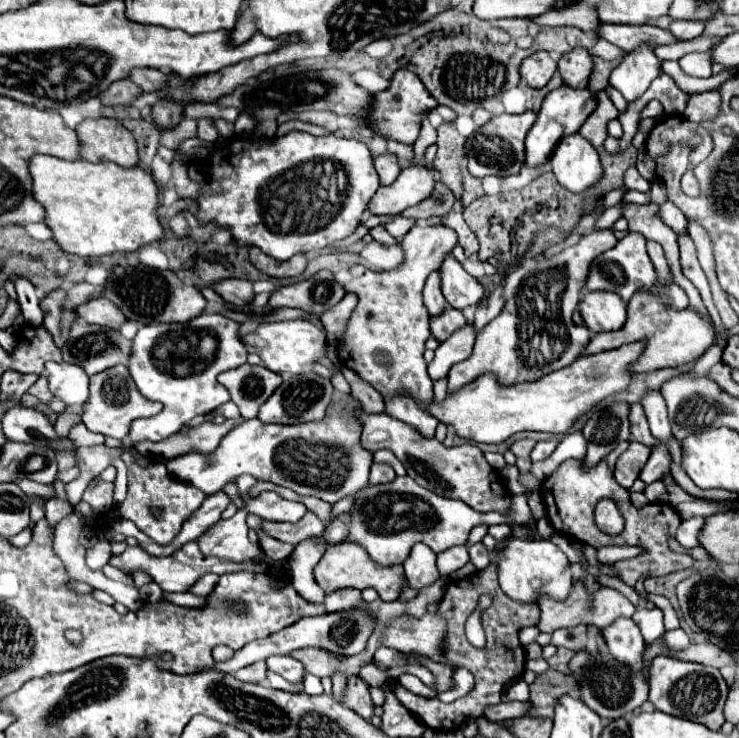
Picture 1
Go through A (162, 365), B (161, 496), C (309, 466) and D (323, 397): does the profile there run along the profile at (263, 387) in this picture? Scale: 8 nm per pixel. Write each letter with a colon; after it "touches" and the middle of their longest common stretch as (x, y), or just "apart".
A: touches (222, 383)
B: apart
C: touches (249, 418)
D: touches (269, 397)

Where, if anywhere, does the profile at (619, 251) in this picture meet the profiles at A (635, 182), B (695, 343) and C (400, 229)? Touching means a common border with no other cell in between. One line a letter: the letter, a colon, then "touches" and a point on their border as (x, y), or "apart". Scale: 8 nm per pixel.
A: apart
B: touches (641, 288)
C: apart

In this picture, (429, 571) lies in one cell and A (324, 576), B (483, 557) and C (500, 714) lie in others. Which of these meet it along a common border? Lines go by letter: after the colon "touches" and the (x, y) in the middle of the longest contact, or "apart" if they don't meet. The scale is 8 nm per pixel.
A: touches (404, 573)
B: apart
C: apart

